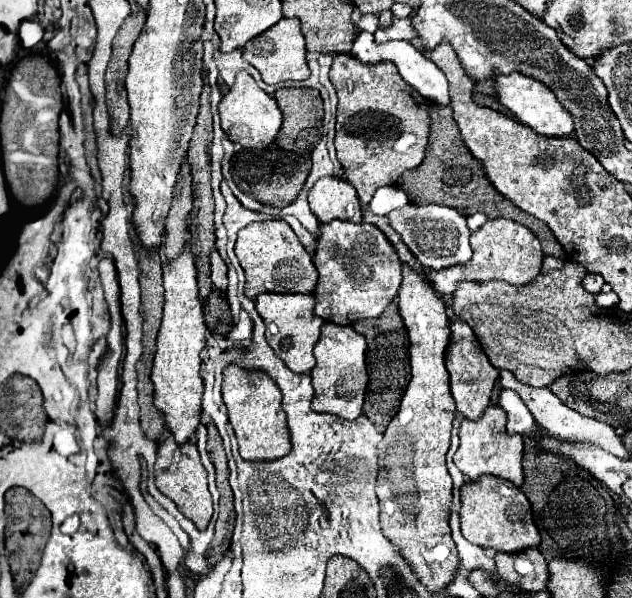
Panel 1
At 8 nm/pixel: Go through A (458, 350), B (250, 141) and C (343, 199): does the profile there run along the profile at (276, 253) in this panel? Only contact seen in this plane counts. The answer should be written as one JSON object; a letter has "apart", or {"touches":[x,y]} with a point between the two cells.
{"A":"apart","B":"apart","C":"apart"}

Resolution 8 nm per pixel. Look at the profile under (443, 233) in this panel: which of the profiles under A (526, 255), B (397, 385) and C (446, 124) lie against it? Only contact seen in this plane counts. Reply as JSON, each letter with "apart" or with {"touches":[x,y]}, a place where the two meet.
{"A":{"touches":[458,264]},"B":"apart","C":{"touches":[441,204]}}

